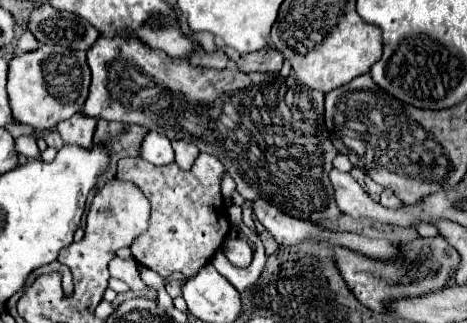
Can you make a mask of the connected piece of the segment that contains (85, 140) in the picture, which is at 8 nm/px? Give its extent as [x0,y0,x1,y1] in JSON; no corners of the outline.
[57,113,97,147]

